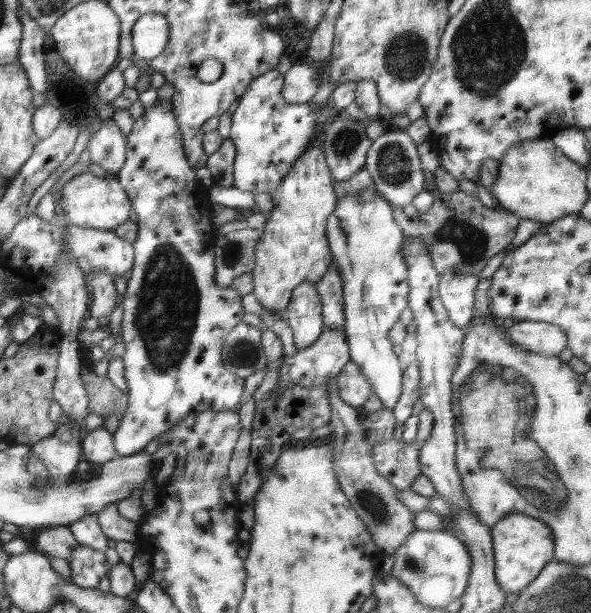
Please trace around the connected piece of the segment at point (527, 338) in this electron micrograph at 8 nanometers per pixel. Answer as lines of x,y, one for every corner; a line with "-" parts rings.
520,320
505,329
503,335
508,341
514,341
528,351
545,356
559,356
568,345
562,329
545,322

